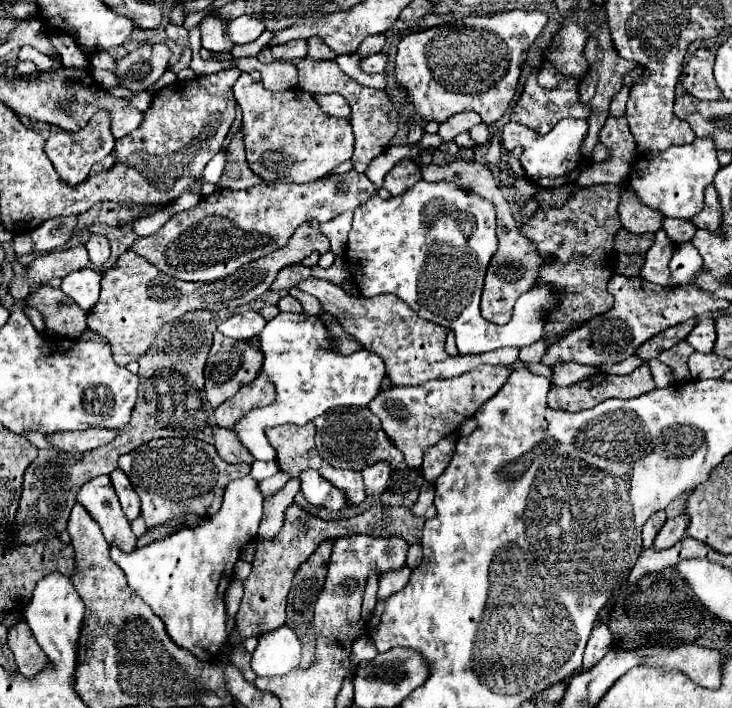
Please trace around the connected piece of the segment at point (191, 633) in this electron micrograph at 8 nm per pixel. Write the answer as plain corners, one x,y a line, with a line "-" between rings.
245,476
227,484
221,510
197,528
183,528
131,554
111,546
111,560
125,572
129,588
161,616
175,644
187,648
199,660
215,658
227,640
223,594
233,580
233,566
239,560
239,552
257,538
261,512
263,496
257,480

